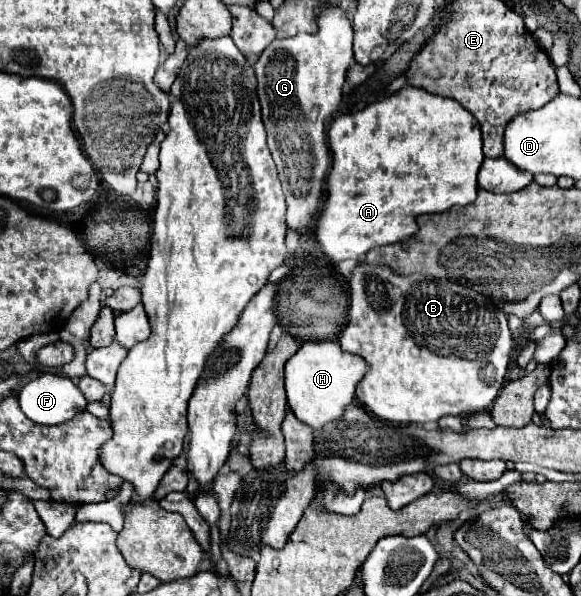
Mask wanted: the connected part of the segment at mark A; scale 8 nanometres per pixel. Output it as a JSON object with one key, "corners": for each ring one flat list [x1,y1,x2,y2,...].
{"corners":[[404,86,368,108,338,116,328,130,332,166,326,178,324,206,316,216,316,240,332,262,360,260,378,246,400,242,416,234,416,216,444,212,452,206,466,206,478,194,478,168,484,160,480,126,468,110,452,98,430,94,422,88]]}

